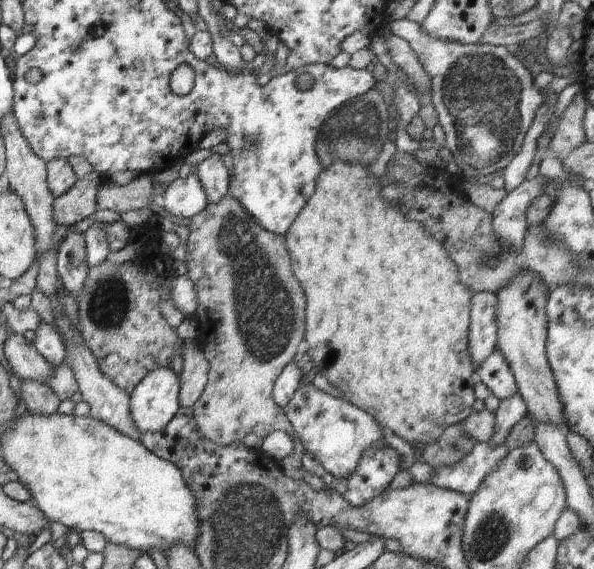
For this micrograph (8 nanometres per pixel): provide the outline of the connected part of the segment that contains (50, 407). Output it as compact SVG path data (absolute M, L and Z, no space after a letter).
M20 379L20 383L22 401L30 412L50 415L58 411L60 401L50 386L34 380Z

